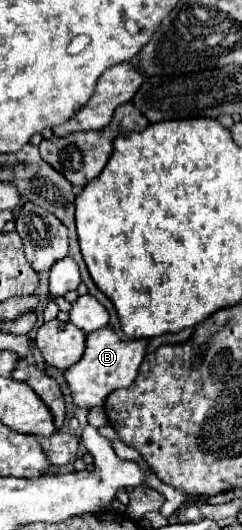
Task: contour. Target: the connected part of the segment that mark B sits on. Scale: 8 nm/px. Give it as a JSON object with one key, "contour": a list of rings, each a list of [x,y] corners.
{"contour":[[[104,326],[102,330],[88,334],[84,356],[80,358],[80,362],[76,362],[66,370],[66,382],[72,390],[74,404],[84,408],[102,406],[112,390],[130,386],[138,376],[138,368],[146,356],[146,348],[148,348],[148,338],[120,340],[120,336],[110,326]]]}

